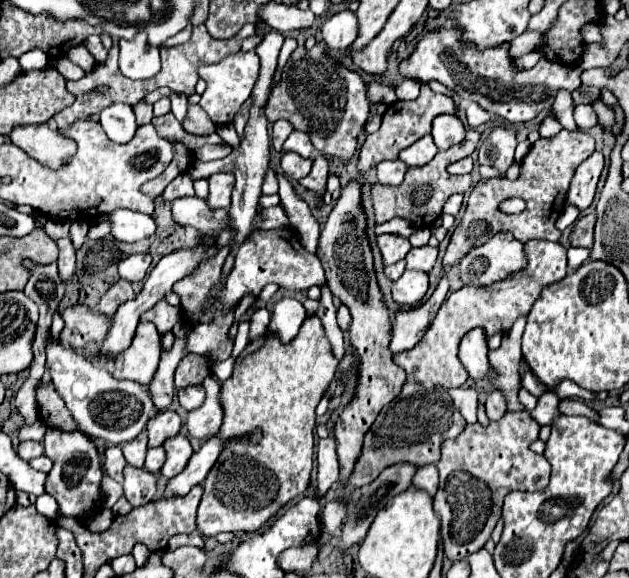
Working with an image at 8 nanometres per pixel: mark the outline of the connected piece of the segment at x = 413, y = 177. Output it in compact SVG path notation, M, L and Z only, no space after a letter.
M469 129L465 139L457 145L453 145L449 151L439 151L429 165L423 165L423 167L413 167L413 169L407 169L407 175L405 175L405 181L399 185L399 187L385 187L381 183L375 183L371 187L371 201L373 201L373 209L375 209L375 219L377 223L385 223L393 217L403 217L407 221L411 221L411 225L415 229L423 229L423 227L431 227L441 211L443 211L443 205L445 201L453 195L453 193L463 193L467 189L473 187L473 179L471 175L449 175L447 173L447 165L455 159L461 159L461 157L467 157L475 151L477 143L479 143L479 137L481 133L475 131L475 129Z

